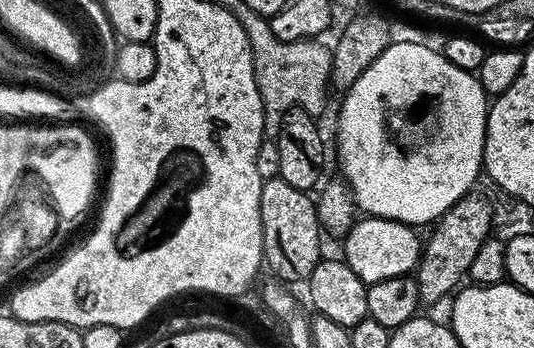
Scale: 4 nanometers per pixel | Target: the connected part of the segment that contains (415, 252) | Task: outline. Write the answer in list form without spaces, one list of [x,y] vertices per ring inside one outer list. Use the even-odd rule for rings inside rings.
[[[363,216],[351,227],[346,238],[342,239],[341,257],[349,264],[349,268],[353,268],[353,272],[357,272],[357,276],[361,276],[361,280],[368,284],[402,274],[410,275],[419,265],[421,253],[421,238],[415,234],[418,233],[404,222]]]

